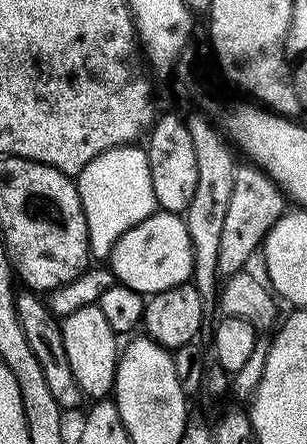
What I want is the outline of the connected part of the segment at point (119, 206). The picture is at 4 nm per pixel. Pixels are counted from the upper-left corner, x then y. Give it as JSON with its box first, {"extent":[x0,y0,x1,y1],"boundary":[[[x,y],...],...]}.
{"extent":[75,146,157,258],"boundary":[[[142,146],[109,148],[87,163],[75,180],[87,219],[90,254],[94,258],[108,258],[114,243],[126,231],[156,212],[157,201],[154,199],[149,154]]]}

